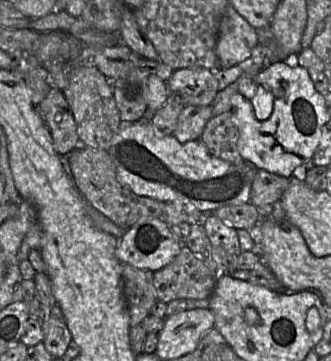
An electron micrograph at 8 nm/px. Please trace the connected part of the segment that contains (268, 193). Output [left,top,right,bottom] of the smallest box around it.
[250,169,290,207]

